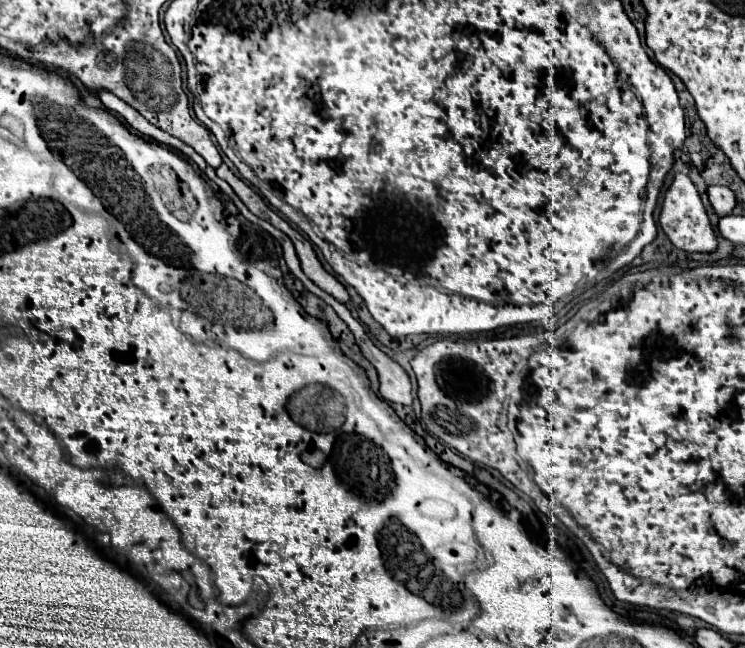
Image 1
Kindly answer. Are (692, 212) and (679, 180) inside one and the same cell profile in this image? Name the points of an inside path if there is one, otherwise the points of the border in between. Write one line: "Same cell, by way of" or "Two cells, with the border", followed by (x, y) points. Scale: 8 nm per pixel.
Same cell, by way of (695, 210)

